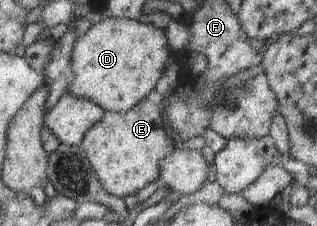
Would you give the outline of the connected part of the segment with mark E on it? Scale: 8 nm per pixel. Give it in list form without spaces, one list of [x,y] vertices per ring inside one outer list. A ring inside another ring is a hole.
[[[148,98],[138,102],[130,111],[105,111],[80,143],[101,186],[113,196],[124,198],[137,194],[146,184],[160,178],[158,162],[169,156],[175,144],[165,132],[162,114],[157,104]]]

